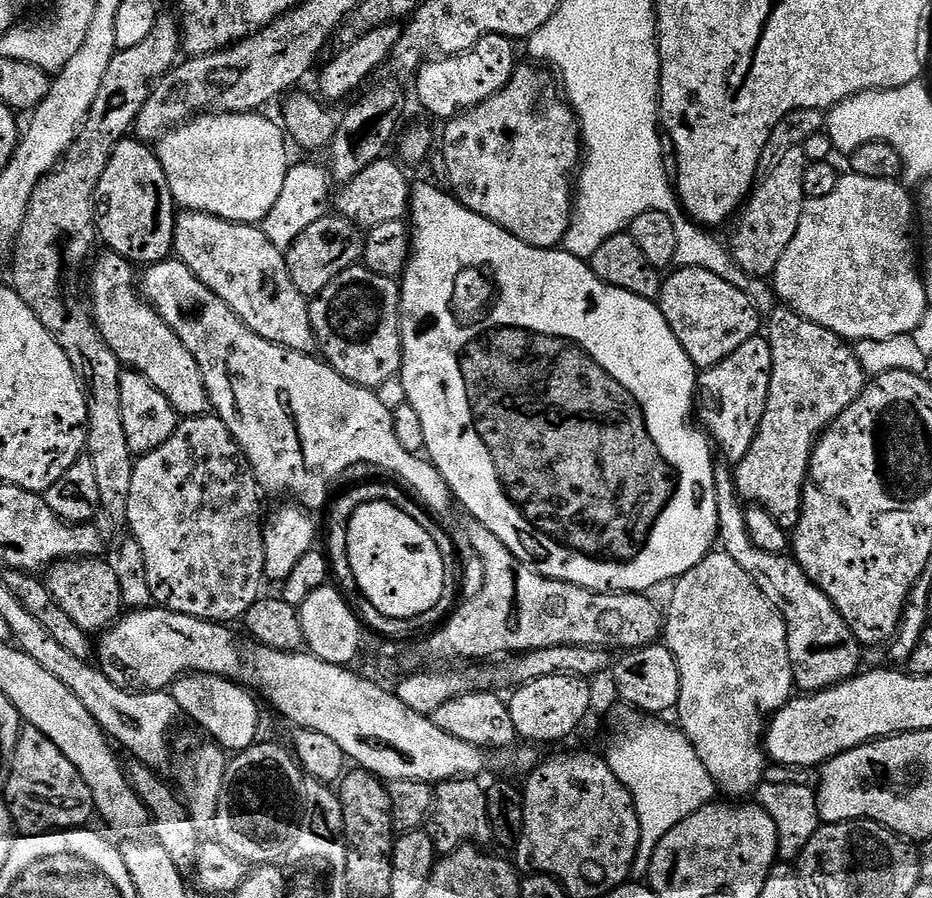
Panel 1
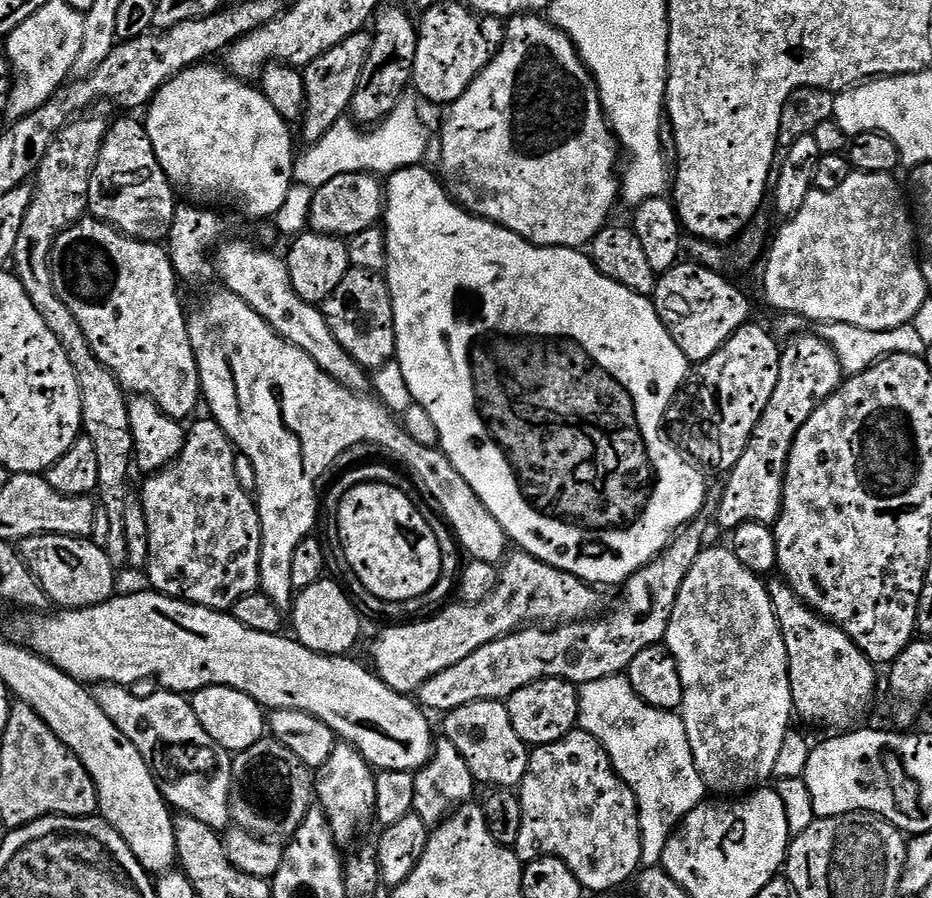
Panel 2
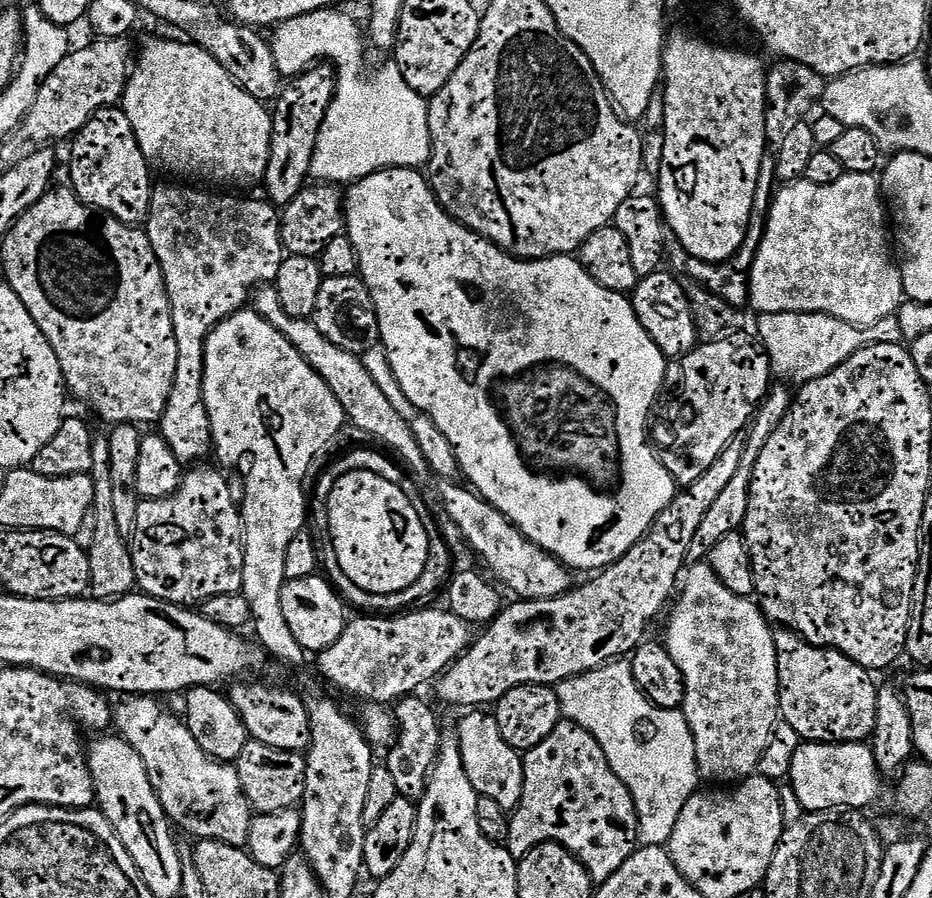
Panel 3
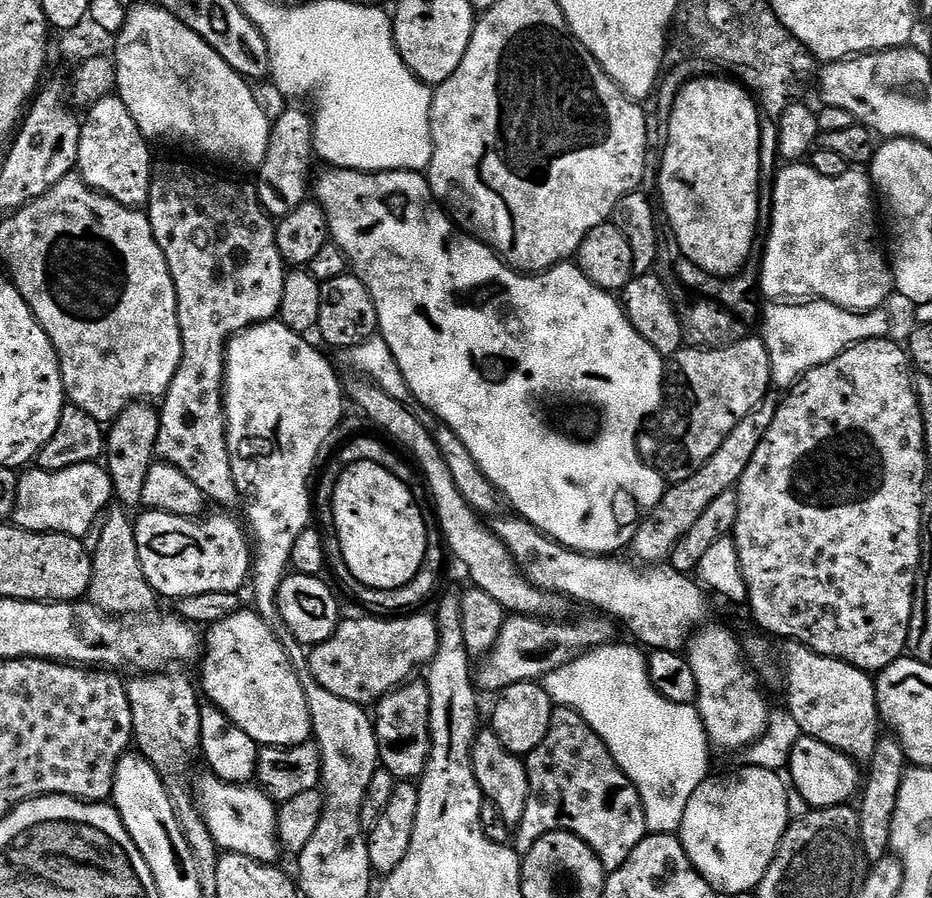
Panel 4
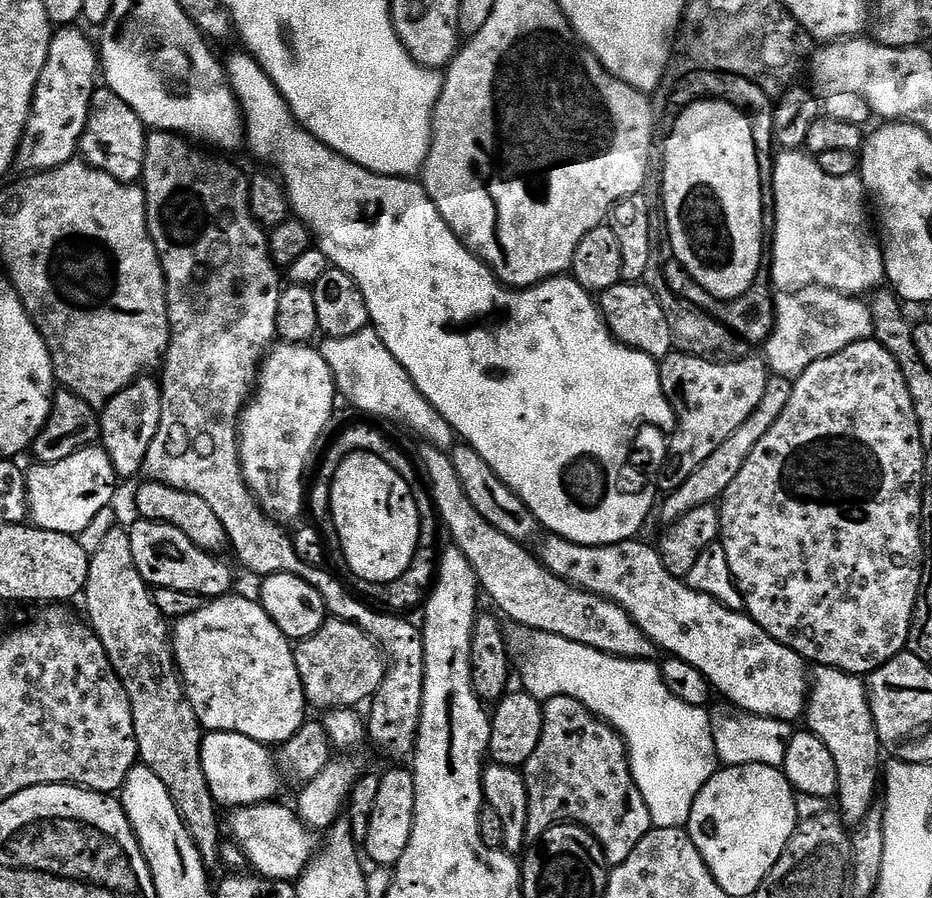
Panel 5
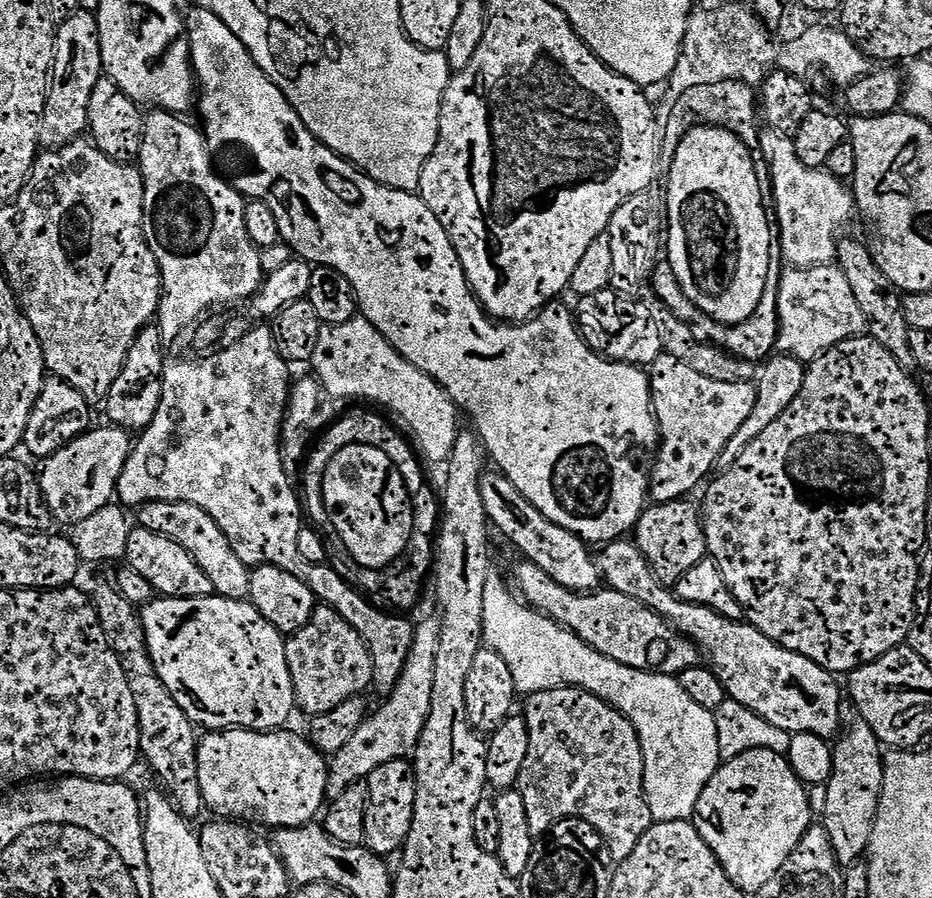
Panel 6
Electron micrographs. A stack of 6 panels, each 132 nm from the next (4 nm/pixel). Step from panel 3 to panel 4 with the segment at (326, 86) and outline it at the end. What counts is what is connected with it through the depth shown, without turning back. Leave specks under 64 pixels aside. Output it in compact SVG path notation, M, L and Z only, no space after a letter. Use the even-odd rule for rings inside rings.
M288 108L280 117L275 117L272 124L272 133L268 139L268 149L266 150L266 158L260 164L258 175L260 180L255 181L256 192L260 196L260 204L264 211L273 218L279 218L290 214L294 210L298 210L298 206L306 203L307 194L310 192L310 176L304 173L304 168L300 164L308 164L314 160L314 145L312 143L312 116L304 113L300 108Z

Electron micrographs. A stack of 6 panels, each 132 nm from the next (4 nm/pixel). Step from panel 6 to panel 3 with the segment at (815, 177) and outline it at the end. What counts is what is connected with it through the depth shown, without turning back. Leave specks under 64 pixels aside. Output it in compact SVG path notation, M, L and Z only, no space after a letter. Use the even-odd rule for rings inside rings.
M844 172L837 180L829 184L815 184L809 178L797 178L783 185L780 193L772 196L772 207L769 210L767 228L757 250L756 261L753 262L751 273L751 307L757 308L757 313L765 312L821 312L827 316L838 318L842 322L856 324L865 328L871 324L882 322L882 318L897 315L900 305L905 303L904 283L900 273L900 265L894 255L894 248L888 245L890 240L890 216L886 211L886 201L882 191L882 184L873 174L854 174Z

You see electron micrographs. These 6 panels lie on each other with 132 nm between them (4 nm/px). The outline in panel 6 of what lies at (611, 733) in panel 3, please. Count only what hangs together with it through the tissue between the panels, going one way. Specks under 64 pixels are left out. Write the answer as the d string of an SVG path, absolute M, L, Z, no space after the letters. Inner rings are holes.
M492 574L486 582L486 594L482 598L483 643L498 654L502 654L502 662L506 662L506 666L510 666L510 674L514 674L514 686L517 693L531 694L567 686L582 688L585 692L602 697L606 703L618 709L631 722L640 736L640 745L644 755L644 793L653 821L661 824L662 822L692 820L696 815L698 798L702 798L702 790L706 790L706 782L714 778L714 774L722 763L718 750L716 713L698 706L698 702L694 702L694 698L690 698L686 690L682 690L677 677L634 670L630 666L622 666L622 662L614 662L609 656L598 654L598 650L594 650L586 642L579 640L567 628L554 623L543 612L537 612L536 609L528 607L513 591L505 577L504 580Z

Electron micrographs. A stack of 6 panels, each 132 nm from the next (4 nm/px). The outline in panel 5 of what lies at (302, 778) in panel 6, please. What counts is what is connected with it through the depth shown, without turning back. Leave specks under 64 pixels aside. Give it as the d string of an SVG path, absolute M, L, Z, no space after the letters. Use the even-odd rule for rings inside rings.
M209 732L200 742L200 761L206 774L206 782L210 786L212 796L217 805L224 804L231 810L251 808L253 804L263 804L277 799L280 792L280 772L276 769L276 760L271 756L269 745L259 744L256 740L246 738L233 732Z

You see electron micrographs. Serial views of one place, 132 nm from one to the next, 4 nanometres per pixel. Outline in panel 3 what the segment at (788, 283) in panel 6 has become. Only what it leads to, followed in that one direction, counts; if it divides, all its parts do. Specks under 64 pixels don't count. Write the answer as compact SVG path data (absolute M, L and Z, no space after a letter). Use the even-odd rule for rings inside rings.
M765 312L759 319L759 343L768 353L773 373L799 382L817 380L830 374L830 370L842 366L846 358L872 344L898 344L904 340L899 315L887 316L882 318L882 322L865 328L821 312Z

